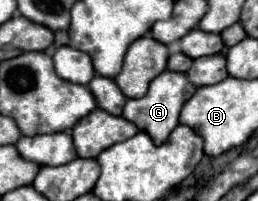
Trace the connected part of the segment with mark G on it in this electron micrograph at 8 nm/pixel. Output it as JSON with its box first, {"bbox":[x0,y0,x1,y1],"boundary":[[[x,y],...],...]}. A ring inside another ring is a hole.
{"bbox":[123,70,197,144],"boundary":[[[165,70],[161,72],[151,84],[149,84],[149,90],[143,98],[137,98],[137,100],[127,100],[125,108],[123,108],[123,118],[133,122],[139,130],[147,132],[153,140],[153,144],[163,144],[169,136],[169,132],[179,124],[179,112],[181,112],[181,106],[185,104],[185,100],[189,100],[189,96],[193,96],[197,88],[187,80],[185,74],[181,72],[171,72],[171,70]]]}

